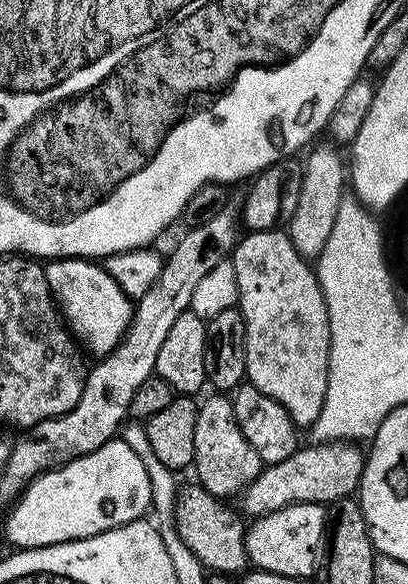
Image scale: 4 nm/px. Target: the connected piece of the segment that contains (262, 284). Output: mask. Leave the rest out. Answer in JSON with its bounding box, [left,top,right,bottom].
[232,229,330,427]

